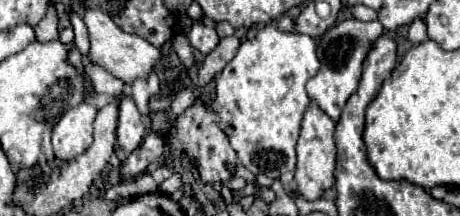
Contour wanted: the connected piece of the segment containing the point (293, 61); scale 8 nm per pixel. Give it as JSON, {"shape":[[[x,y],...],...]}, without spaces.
{"shape":[[[266,24],[258,28],[252,40],[240,44],[236,56],[216,78],[216,98],[212,100],[212,110],[220,118],[220,130],[224,130],[230,138],[230,146],[238,154],[238,162],[252,174],[280,178],[284,172],[292,172],[296,168],[294,146],[300,134],[302,116],[310,104],[304,86],[318,72],[318,68],[320,62],[316,58],[316,44],[310,36],[300,32],[282,32],[274,24]]]}

